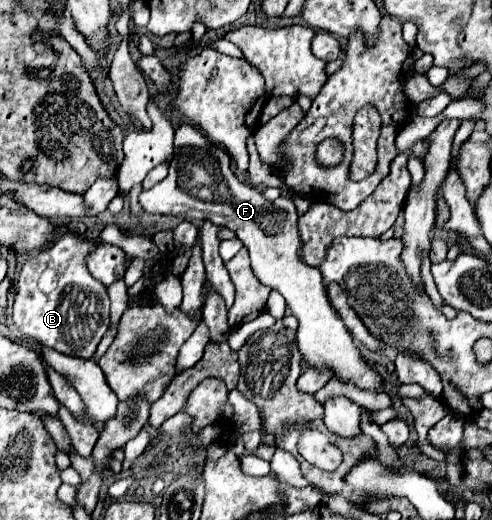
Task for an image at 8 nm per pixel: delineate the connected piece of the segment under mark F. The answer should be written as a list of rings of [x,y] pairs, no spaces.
[[[181,124],[181,128],[175,132],[175,156],[169,164],[167,178],[151,190],[143,190],[139,202],[149,214],[179,216],[181,220],[191,222],[211,220],[233,230],[251,254],[255,276],[263,284],[281,292],[287,300],[287,306],[291,308],[291,314],[297,318],[299,328],[295,340],[303,362],[317,372],[329,370],[331,376],[339,376],[341,380],[351,382],[361,390],[381,392],[385,388],[383,376],[363,360],[351,332],[327,296],[327,284],[321,272],[305,264],[301,256],[303,240],[297,228],[299,214],[293,198],[279,196],[273,202],[265,200],[255,188],[239,182],[229,164],[231,158],[227,152],[213,146],[193,126]]]

